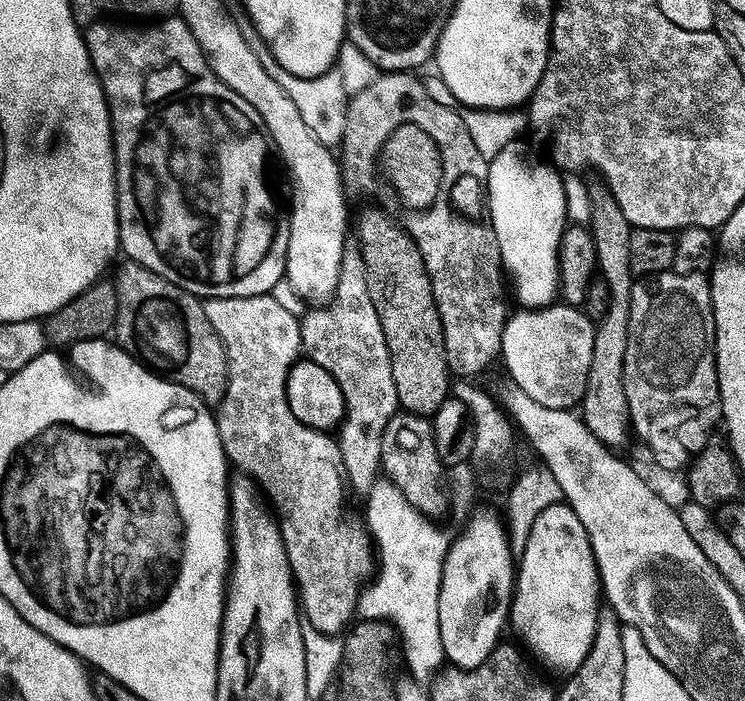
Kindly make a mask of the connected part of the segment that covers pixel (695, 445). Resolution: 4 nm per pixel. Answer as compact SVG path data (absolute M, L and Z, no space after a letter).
M676 267L641 275L633 283L623 368L631 427L668 472L681 471L702 451L712 427L722 420L715 352L720 337L716 274L711 267Z

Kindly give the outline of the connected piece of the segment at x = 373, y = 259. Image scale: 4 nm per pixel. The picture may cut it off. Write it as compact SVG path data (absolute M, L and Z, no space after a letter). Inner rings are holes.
M384 212L361 214L358 247L364 260L368 297L376 308L380 335L387 344L400 408L405 413L430 418L449 397L450 369L440 312L432 293L432 279L422 254L403 227ZM376 244L380 248L376 248Z

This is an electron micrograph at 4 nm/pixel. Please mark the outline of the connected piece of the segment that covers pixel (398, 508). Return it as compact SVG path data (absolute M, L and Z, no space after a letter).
M387 478L377 479L371 490L366 493L368 500L368 524L376 538L378 558L382 566L378 568L371 588L363 589L358 598L358 610L366 618L383 618L395 626L404 635L408 644L417 644L420 653L416 656L416 664L420 668L436 668L442 664L440 647L440 627L438 626L438 598L440 597L440 578L444 570L444 556L448 552L449 537L444 537L435 528L433 521L407 501L402 490Z

